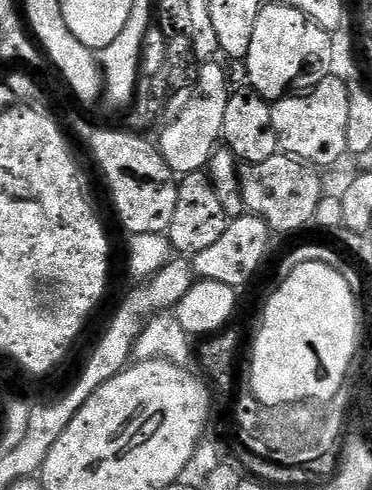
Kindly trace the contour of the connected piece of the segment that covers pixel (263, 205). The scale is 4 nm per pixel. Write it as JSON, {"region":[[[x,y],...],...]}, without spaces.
{"region":[[[283,152],[270,156],[270,160],[262,160],[262,164],[245,165],[240,171],[245,211],[263,220],[273,235],[292,234],[302,229],[322,210],[320,197],[324,194],[324,186],[316,174],[319,173],[307,162]]]}

